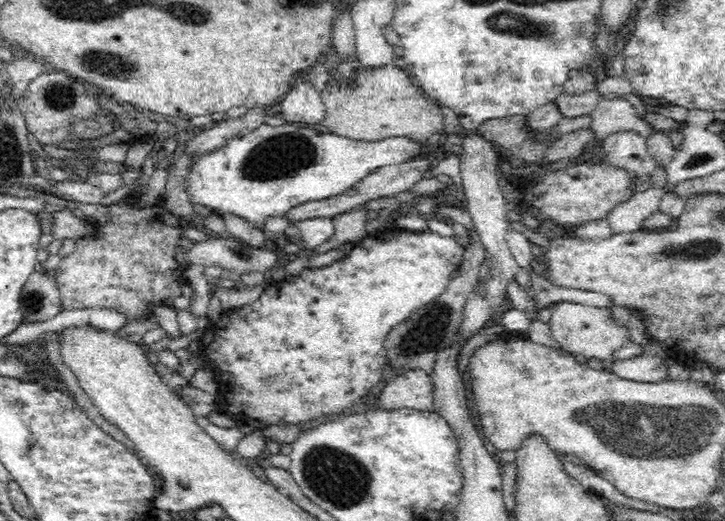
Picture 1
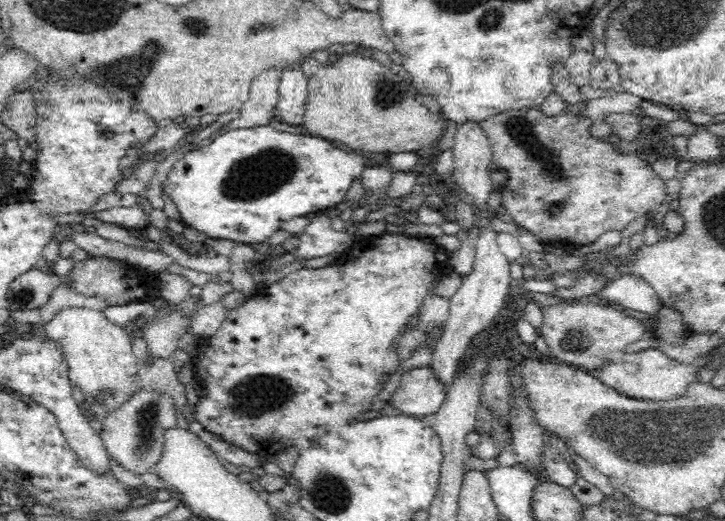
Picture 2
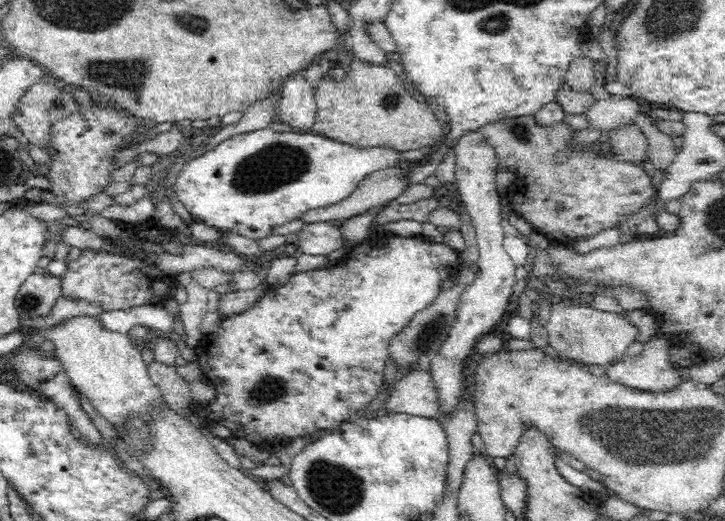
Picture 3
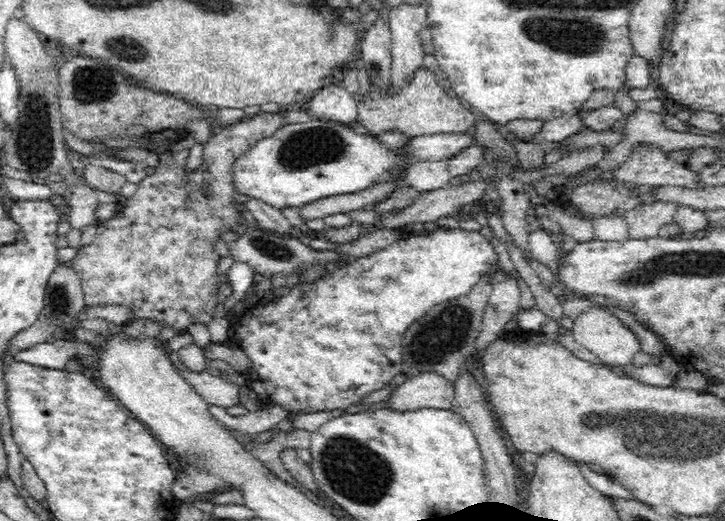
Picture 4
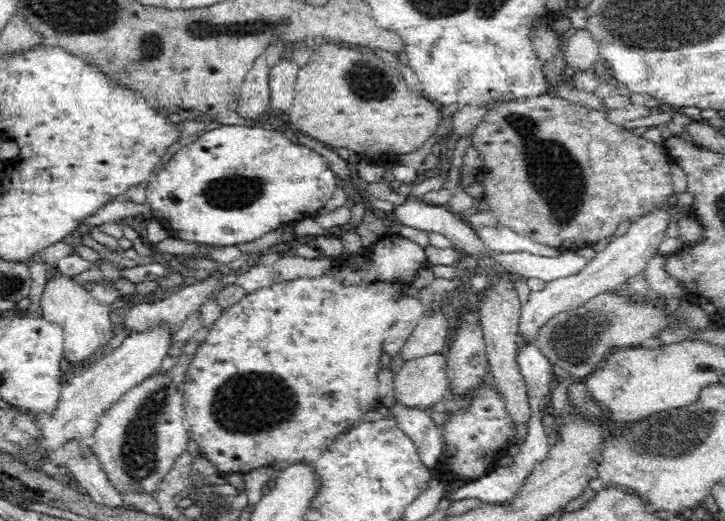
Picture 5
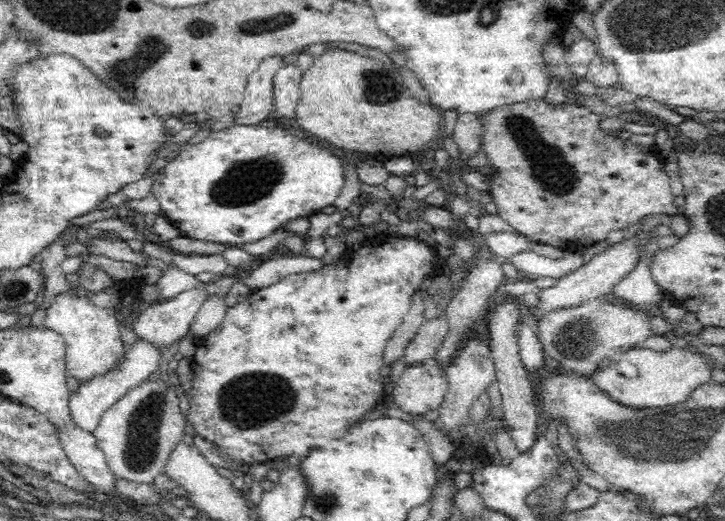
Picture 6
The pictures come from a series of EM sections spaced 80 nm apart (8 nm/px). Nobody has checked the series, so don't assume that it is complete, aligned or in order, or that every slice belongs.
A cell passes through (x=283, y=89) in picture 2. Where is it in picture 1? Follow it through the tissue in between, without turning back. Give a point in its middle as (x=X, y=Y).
(x=302, y=105)

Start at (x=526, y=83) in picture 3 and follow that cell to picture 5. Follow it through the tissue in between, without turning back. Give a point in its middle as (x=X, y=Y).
(x=466, y=8)

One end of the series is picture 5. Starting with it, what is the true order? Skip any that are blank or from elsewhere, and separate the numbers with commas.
5, 6, 2, 3, 1, 4

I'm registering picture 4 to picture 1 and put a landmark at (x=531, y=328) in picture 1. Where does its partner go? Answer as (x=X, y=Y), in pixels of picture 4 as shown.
(x=550, y=331)

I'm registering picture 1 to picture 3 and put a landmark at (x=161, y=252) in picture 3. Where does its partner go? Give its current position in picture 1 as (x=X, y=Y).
(x=160, y=245)

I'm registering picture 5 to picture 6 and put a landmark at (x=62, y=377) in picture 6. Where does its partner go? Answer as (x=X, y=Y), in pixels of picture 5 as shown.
(x=62, y=377)

